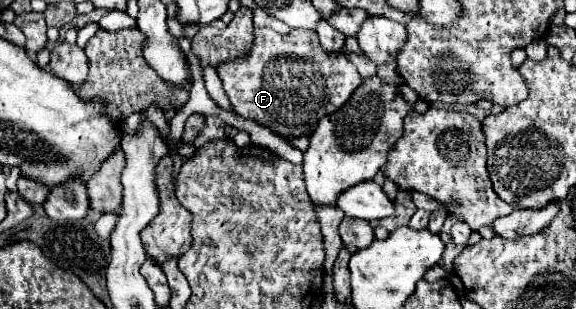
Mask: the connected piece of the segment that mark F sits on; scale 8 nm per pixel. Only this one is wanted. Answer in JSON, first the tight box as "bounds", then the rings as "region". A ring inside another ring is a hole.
{"bounds":[223,27,361,137],"region":[[[271,27],[257,29],[255,77],[233,71],[223,79],[231,107],[243,119],[253,119],[281,137],[303,137],[315,131],[319,117],[335,113],[361,85],[361,75],[345,53],[325,53],[313,31],[295,29],[287,35]],[[321,111],[321,115],[319,115]]]}

